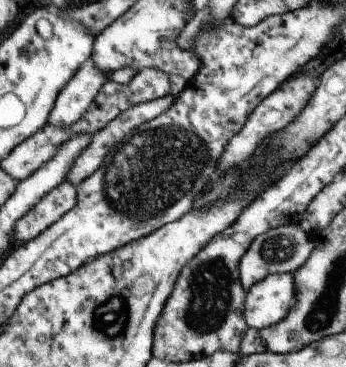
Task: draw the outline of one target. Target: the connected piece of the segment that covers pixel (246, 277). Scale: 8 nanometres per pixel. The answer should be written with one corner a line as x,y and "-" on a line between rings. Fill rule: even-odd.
289,222
252,239
248,249
240,257
238,265
238,281
240,281
244,293
268,275
291,273
301,267
312,252
312,247
314,247
313,236
304,232
296,222

